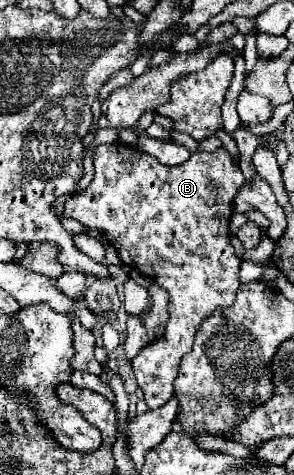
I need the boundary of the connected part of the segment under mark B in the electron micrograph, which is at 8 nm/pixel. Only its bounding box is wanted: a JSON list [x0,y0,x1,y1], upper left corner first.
[66,142,244,410]

